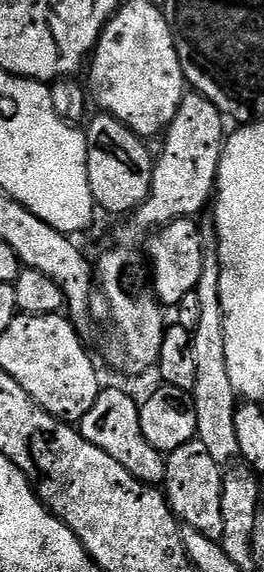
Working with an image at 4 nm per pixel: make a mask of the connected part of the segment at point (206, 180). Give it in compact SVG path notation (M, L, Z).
M196 91L186 92L185 98L179 103L179 111L175 115L175 119L170 123L167 132L164 134L163 142L165 141L165 150L162 151L161 157L156 158L155 164L153 166L153 182L151 183L151 191L149 192L149 198L144 201L142 205L132 214L131 220L133 222L130 225L125 225L117 233L117 245L113 245L105 254L101 257L101 262L96 262L95 265L95 281L101 289L105 292L105 301L109 304L109 317L113 320L113 337L117 340L117 346L113 349L113 365L117 369L122 369L125 373L145 373L148 369L152 370L157 364L159 359L159 353L163 347L163 335L165 334L167 328L167 320L165 321L166 310L163 308L161 300L158 299L157 293L153 290L153 283L151 280L150 270L147 268L146 258L143 256L143 249L141 249L137 244L144 242L146 238L150 236L151 231L156 231L161 228L162 225L170 225L172 221L178 221L184 217L190 219L196 218L197 212L204 207L205 204L210 204L211 198L214 196L215 190L217 188L217 172L221 166L221 154L225 151L225 143L227 140L227 126L226 118L221 114L219 110L215 107L215 103L211 103L202 93Z

